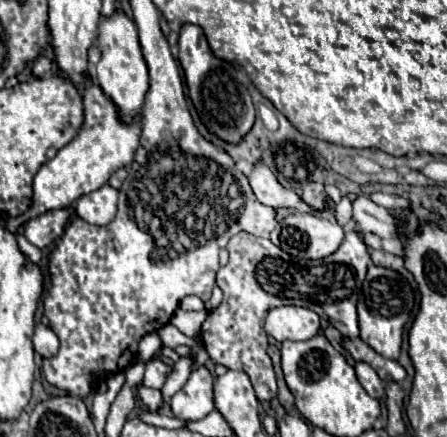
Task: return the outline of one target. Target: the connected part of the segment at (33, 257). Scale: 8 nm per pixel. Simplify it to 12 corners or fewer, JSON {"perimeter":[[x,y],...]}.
{"perimeter":[[16,234],[20,252],[30,262],[40,262],[42,252],[22,234]]}

